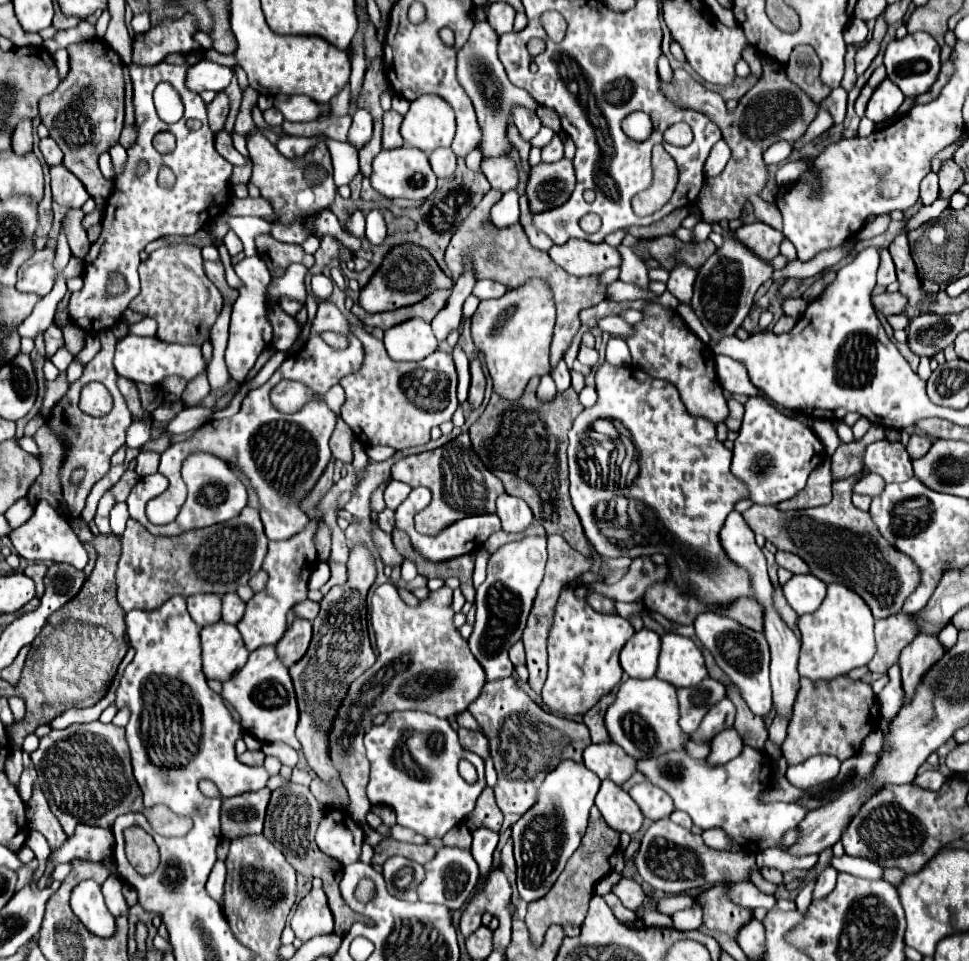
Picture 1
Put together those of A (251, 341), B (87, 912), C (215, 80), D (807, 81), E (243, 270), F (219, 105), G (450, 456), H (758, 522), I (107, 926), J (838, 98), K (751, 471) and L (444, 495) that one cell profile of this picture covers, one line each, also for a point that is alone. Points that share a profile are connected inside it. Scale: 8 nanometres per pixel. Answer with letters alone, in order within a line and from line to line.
A E
B I
C
D
F
G L
H
J
K

